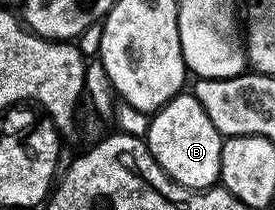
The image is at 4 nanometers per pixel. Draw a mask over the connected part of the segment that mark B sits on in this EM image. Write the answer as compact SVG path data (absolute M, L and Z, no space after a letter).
M192 94L173 96L158 112L152 113L150 120L153 121L147 135L149 153L173 183L200 190L214 187L220 181L223 137L215 126L211 126L207 110L199 106Z

